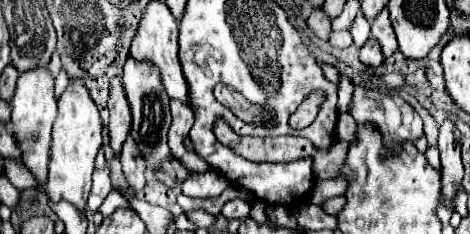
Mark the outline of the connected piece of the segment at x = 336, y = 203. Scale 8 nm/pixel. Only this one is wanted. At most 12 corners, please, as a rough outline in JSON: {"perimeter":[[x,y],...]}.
{"perimeter":[[344,196],[322,202],[326,214],[336,216],[346,204]]}

